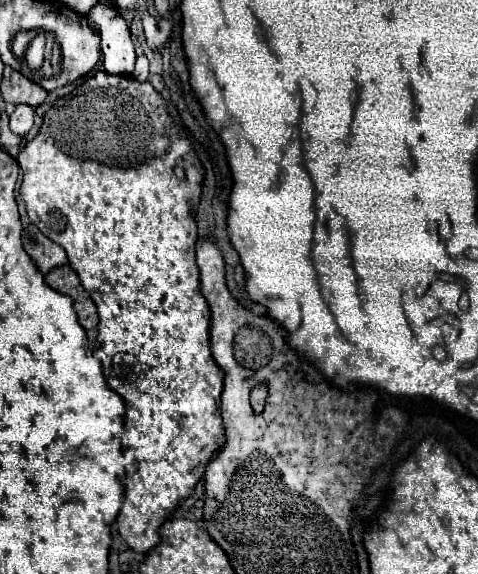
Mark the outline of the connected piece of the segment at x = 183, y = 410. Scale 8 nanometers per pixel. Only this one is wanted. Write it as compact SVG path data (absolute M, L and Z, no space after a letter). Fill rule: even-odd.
M98 71L98 73L96 73L94 77L90 77L84 85L80 85L80 87L78 87L76 91L72 91L70 95L58 99L58 101L54 103L54 107L50 107L50 109L46 111L40 133L34 137L34 141L30 141L30 143L24 147L24 149L20 151L20 155L18 155L18 165L20 165L20 169L24 171L22 185L20 185L20 197L22 197L24 205L26 205L28 217L32 219L32 223L34 223L44 235L48 235L48 239L52 239L54 243L60 243L60 245L64 247L64 251L66 251L66 255L68 255L70 267L78 273L78 277L80 277L84 289L90 293L90 297L94 299L94 303L96 303L96 307L98 307L100 323L98 323L98 337L96 337L94 357L102 363L102 371L104 371L104 377L106 377L110 389L114 389L114 391L124 399L124 411L122 411L122 417L124 417L124 429L122 429L122 431L124 431L124 439L122 439L122 447L124 447L124 459L126 459L126 479L124 479L126 495L124 495L122 511L120 511L120 515L118 515L118 531L120 531L120 535L126 539L126 543L128 543L134 551L138 551L138 553L148 553L152 547L156 547L156 543L160 543L160 525L170 517L170 513L178 507L178 503L190 495L190 491L196 487L196 469L206 467L206 463L214 457L214 453L224 445L224 439L226 439L226 435L224 435L224 425L222 425L222 415L220 415L220 393L222 393L224 371L218 367L218 363L214 361L214 357L212 357L212 353L210 353L210 307L208 307L208 303L206 303L206 297L204 297L202 291L200 291L200 275L198 275L198 267L196 267L196 257L192 255L192 245L196 245L196 239L198 239L198 227L196 227L196 219L194 219L190 201L200 199L202 171L200 171L198 167L194 167L194 165L186 165L186 175L184 175L184 177L178 177L178 175L174 173L174 155L172 155L174 151L172 151L172 149L170 149L170 153L166 153L166 155L162 155L162 157L152 157L152 155L150 155L150 153L152 153L152 139L154 139L156 133L158 133L158 135L168 135L168 137L170 137L172 125L170 125L170 129L168 129L168 127L164 129L164 121L172 121L172 119L170 119L170 115L168 115L168 111L166 111L166 105L164 105L162 95L160 95L150 83L138 83L138 81L134 81L130 75L110 75L110 73L106 73L106 71Z

